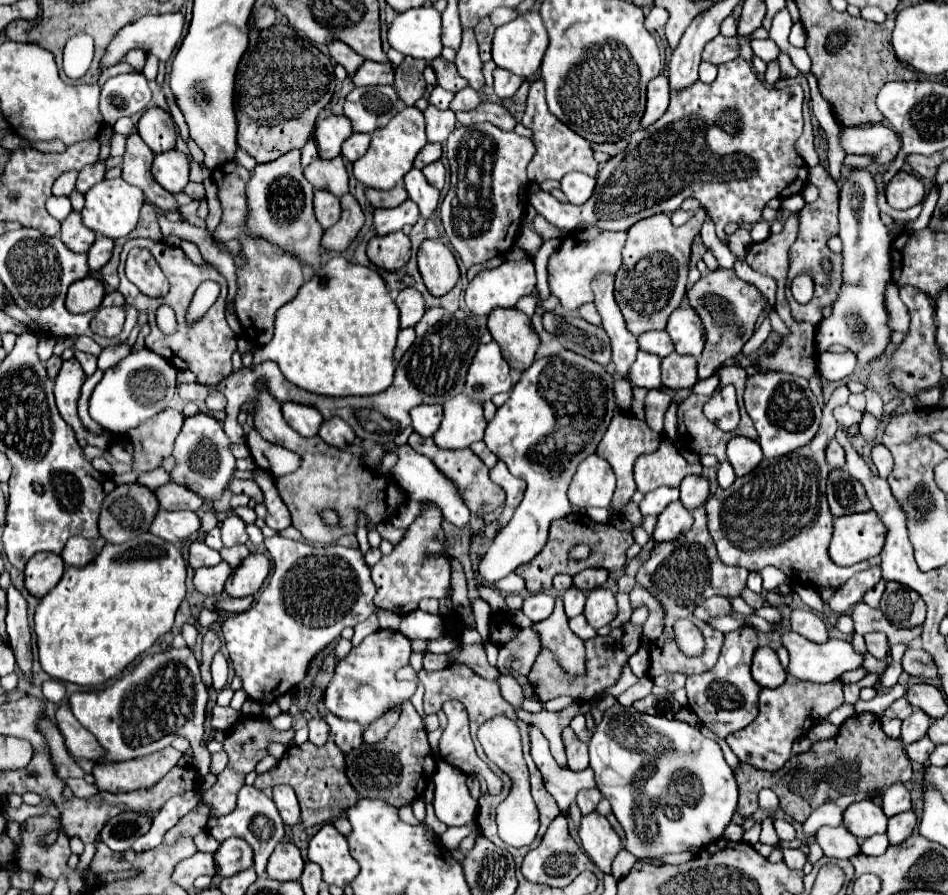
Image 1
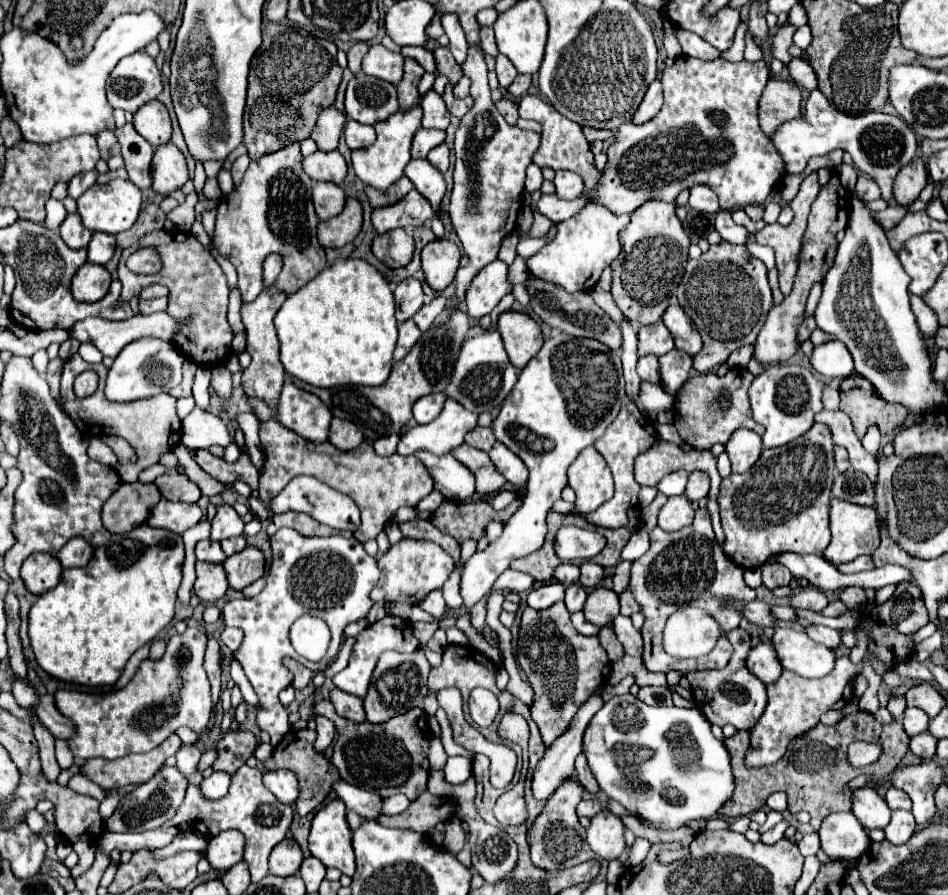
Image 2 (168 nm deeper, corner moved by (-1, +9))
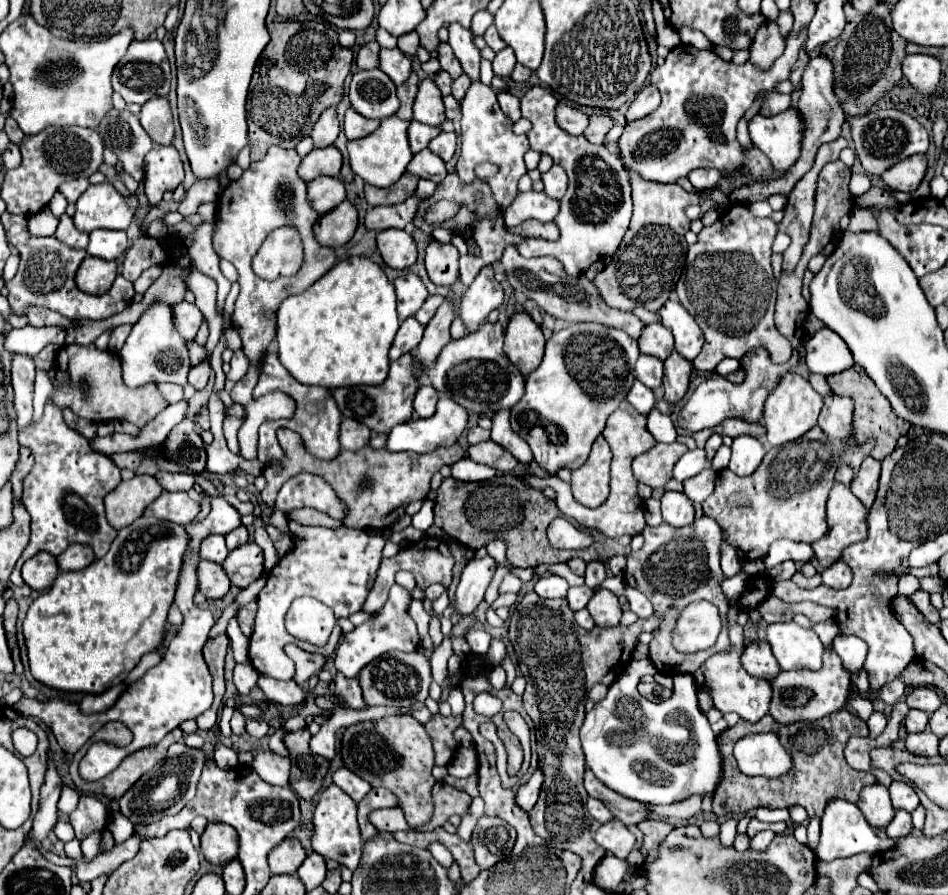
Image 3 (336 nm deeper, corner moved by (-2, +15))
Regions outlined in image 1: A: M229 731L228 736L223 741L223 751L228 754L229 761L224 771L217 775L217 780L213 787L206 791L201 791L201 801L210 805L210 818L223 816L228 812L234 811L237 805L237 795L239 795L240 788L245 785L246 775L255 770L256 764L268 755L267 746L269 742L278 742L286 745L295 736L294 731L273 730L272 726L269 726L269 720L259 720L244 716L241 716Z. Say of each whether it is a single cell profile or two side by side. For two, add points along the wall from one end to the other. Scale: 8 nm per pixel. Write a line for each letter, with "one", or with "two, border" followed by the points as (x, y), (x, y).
A: one

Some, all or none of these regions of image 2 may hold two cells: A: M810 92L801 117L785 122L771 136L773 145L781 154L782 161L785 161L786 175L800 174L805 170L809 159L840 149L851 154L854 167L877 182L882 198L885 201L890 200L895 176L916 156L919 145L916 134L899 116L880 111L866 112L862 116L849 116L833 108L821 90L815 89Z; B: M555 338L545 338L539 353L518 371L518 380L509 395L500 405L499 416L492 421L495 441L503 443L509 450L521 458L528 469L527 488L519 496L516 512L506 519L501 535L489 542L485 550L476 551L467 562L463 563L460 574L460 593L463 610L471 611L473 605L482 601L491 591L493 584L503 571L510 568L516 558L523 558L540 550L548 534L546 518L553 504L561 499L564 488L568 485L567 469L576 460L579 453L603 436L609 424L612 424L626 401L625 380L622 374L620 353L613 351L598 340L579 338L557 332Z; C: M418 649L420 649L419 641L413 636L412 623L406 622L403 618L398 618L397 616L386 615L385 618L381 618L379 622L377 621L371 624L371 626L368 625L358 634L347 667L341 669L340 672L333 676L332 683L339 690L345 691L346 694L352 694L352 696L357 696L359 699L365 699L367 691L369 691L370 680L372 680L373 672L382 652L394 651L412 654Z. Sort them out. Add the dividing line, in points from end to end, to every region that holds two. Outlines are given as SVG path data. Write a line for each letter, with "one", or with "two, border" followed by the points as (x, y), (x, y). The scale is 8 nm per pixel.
A: one
B: one
C: one

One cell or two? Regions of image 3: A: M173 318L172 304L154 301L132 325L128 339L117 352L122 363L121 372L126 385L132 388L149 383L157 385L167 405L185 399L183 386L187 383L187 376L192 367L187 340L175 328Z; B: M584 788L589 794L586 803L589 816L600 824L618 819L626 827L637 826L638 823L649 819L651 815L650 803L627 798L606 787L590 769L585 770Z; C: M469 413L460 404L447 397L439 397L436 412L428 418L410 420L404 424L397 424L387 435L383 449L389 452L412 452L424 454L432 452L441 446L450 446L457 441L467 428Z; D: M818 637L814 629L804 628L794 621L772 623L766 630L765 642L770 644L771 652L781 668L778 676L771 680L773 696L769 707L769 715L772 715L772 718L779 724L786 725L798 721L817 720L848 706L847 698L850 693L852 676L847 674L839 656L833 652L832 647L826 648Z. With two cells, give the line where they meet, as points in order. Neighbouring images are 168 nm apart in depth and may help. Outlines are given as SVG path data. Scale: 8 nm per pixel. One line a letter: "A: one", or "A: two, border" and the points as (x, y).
A: two, border (156, 384), (170, 381), (182, 387)
B: two, border (589, 797), (599, 799), (613, 818)
C: one
D: two, border (826, 648), (822, 654), (822, 664), (816, 670), (798, 668), (781, 671)

